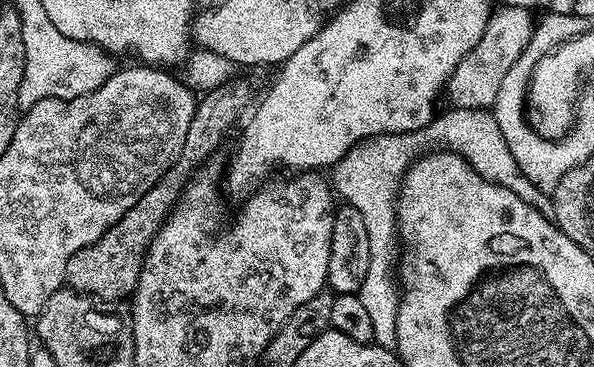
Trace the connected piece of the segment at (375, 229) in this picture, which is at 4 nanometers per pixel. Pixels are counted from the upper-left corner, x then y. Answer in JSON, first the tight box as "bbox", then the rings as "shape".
{"bbox":[331,107,553,348],"shape":[[[453,107],[450,110],[449,119],[434,118],[419,131],[408,131],[405,135],[373,135],[370,139],[363,139],[345,154],[338,163],[331,168],[331,186],[338,196],[341,195],[346,204],[359,209],[363,216],[363,225],[367,229],[367,237],[371,237],[371,265],[367,265],[367,281],[363,281],[360,289],[360,297],[367,314],[371,316],[371,325],[375,325],[375,340],[380,346],[392,348],[397,341],[397,305],[399,302],[399,283],[395,278],[395,268],[399,263],[399,236],[397,234],[397,197],[401,190],[401,181],[405,178],[405,172],[410,165],[420,159],[423,149],[444,149],[460,155],[465,162],[475,169],[487,181],[495,185],[503,185],[503,189],[511,189],[515,197],[523,197],[527,205],[531,205],[537,211],[552,212],[553,201],[546,192],[540,191],[519,169],[515,157],[511,157],[511,149],[507,149],[507,141],[503,141],[503,133],[499,129],[499,121],[495,121],[492,110],[489,109],[463,109]]]}

